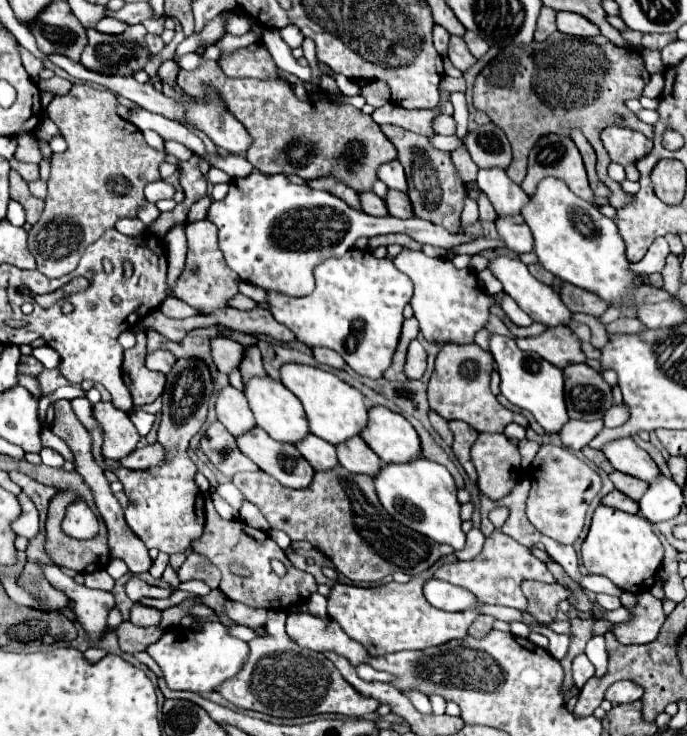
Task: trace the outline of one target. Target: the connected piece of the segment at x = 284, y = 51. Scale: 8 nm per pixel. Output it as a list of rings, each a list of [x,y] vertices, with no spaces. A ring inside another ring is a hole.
[[[265,30],[265,46],[267,46],[267,50],[271,52],[275,64],[281,70],[299,76],[305,82],[313,80],[311,68],[296,63],[297,60],[293,57],[293,50],[285,44],[285,40],[279,34],[279,30]]]

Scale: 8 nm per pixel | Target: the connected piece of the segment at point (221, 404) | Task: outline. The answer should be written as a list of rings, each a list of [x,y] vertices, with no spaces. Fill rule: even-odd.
[[[227,386],[221,390],[217,404],[217,418],[219,422],[237,438],[239,434],[245,434],[247,430],[255,428],[255,416],[251,414],[251,408],[247,406],[247,398],[241,390],[235,390],[233,386]]]

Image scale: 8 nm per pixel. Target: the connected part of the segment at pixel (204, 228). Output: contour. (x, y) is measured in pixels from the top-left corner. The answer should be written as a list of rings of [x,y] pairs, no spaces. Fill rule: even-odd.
[[[201,220],[195,224],[185,226],[189,252],[187,252],[187,268],[177,280],[175,296],[187,302],[189,306],[197,308],[201,314],[211,314],[221,308],[229,308],[229,300],[239,294],[239,278],[237,274],[225,264],[223,254],[217,248],[217,230],[211,222]]]

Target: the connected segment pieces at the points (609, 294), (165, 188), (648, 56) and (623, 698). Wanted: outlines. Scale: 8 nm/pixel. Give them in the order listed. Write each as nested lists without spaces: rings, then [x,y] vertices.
[[[545,178],[539,182],[537,192],[521,210],[521,216],[533,232],[535,254],[545,270],[565,282],[597,294],[609,306],[633,306],[629,300],[635,298],[643,278],[629,268],[631,262],[627,262],[623,238],[611,218],[603,216],[589,202],[577,198],[567,184],[557,178]]]
[[[165,180],[151,182],[145,186],[145,198],[153,204],[157,204],[159,200],[165,200],[165,198],[173,198],[173,194],[175,194],[175,188],[171,184],[167,184]]]
[[[643,48],[643,50],[641,50],[641,56],[643,56],[645,68],[647,68],[647,72],[649,72],[649,74],[663,72],[663,62],[661,62],[659,50],[649,50],[649,48]]]
[[[619,680],[611,684],[605,692],[605,698],[613,704],[625,704],[625,702],[635,702],[643,696],[643,688],[631,680]]]

